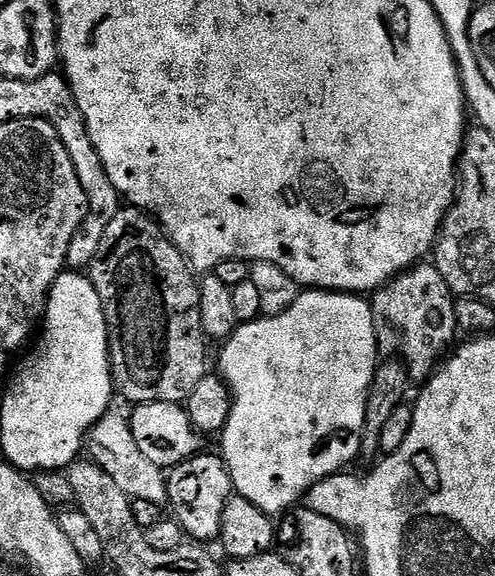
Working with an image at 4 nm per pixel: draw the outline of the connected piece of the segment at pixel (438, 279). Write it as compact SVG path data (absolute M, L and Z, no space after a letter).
M422 261L416 267L410 267L379 290L372 292L371 306L378 352L385 357L396 357L404 363L409 378L413 381L428 379L442 360L450 354L455 343L453 338L459 335L454 293L447 285L447 281L443 281L443 273L439 273L439 269L429 261Z

